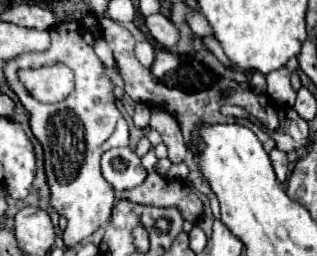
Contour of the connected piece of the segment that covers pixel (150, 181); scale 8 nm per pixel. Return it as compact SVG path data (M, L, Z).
M149 172L141 186L135 186L133 190L123 190L121 198L159 208L177 206L185 220L199 220L203 214L201 200L185 182L167 180L157 172Z

